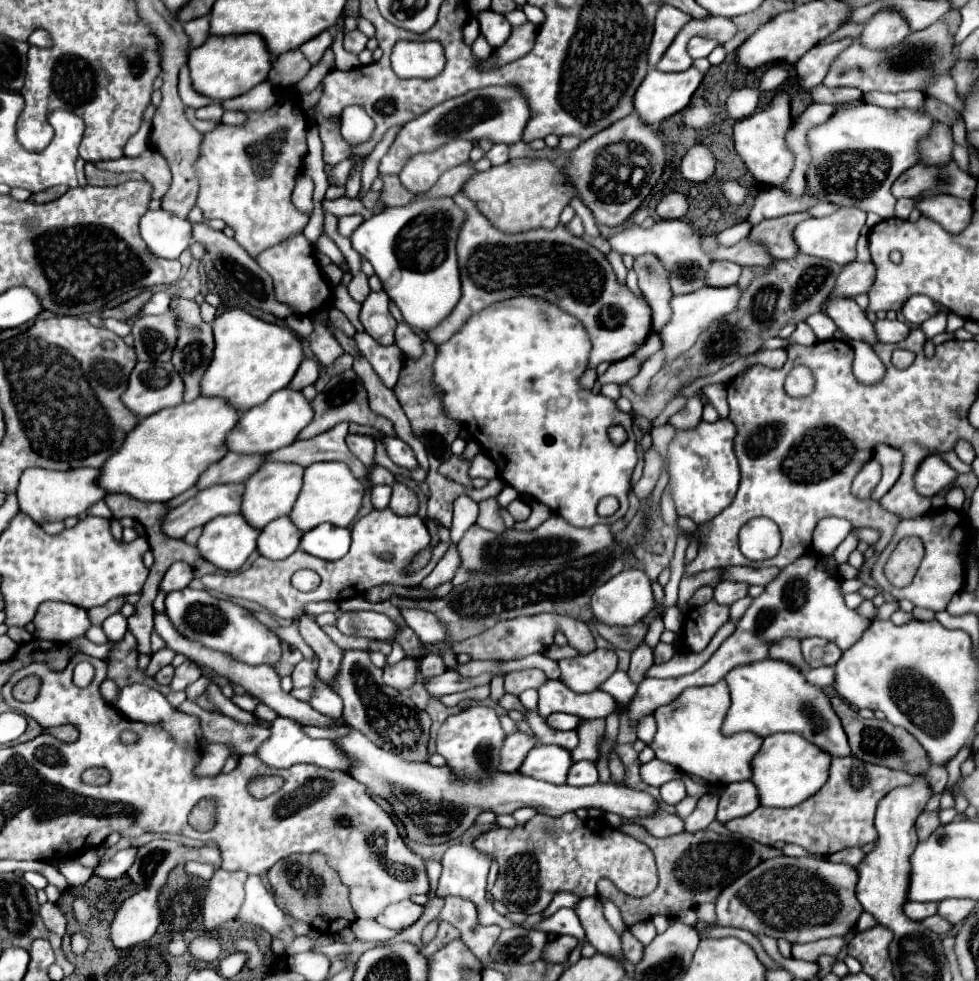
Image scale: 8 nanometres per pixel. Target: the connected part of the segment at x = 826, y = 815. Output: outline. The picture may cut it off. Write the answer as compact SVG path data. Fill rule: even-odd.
M856 756L834 758L830 768L828 782L820 788L820 792L800 806L794 808L766 808L760 806L752 814L728 820L724 824L732 834L740 834L760 844L774 844L774 842L790 842L798 844L810 854L816 856L830 856L844 848L864 846L868 842L876 842L878 834L874 828L874 814L876 806L889 791L896 786L912 784L912 776L904 774L902 770L890 770L884 766L876 766Z

